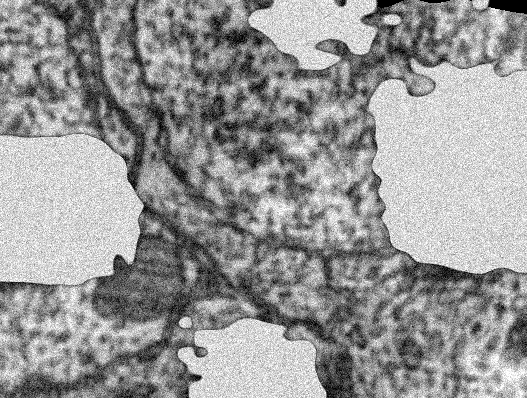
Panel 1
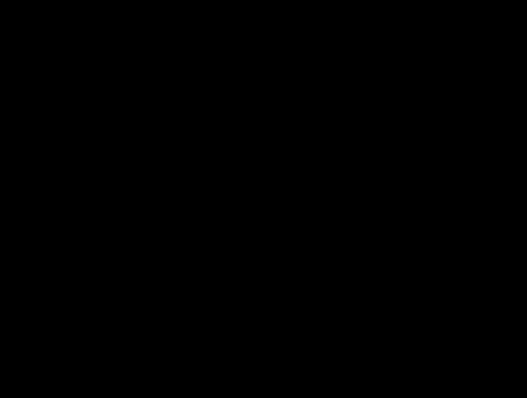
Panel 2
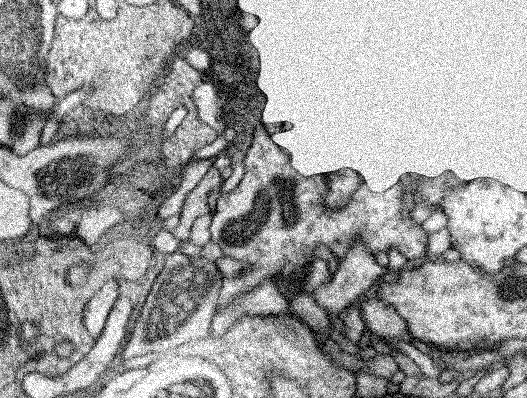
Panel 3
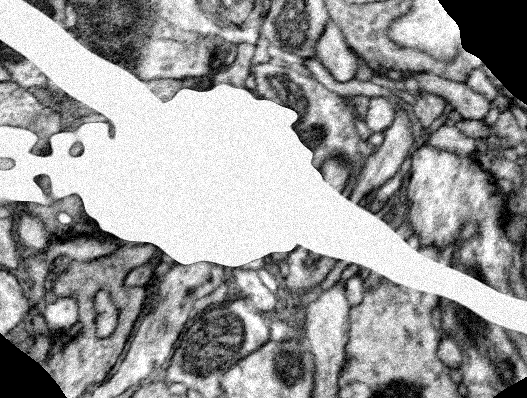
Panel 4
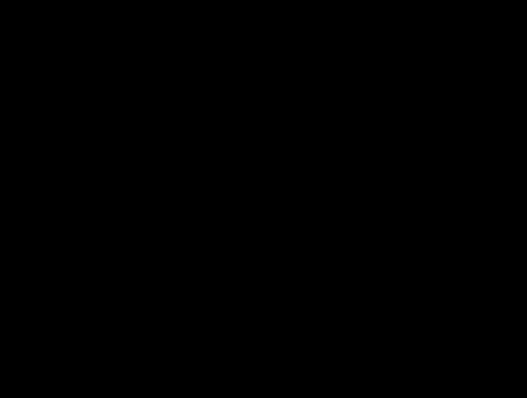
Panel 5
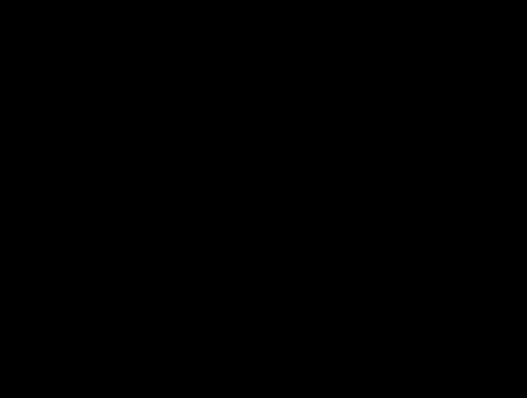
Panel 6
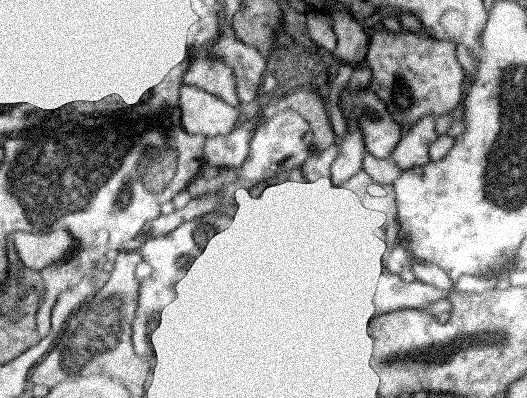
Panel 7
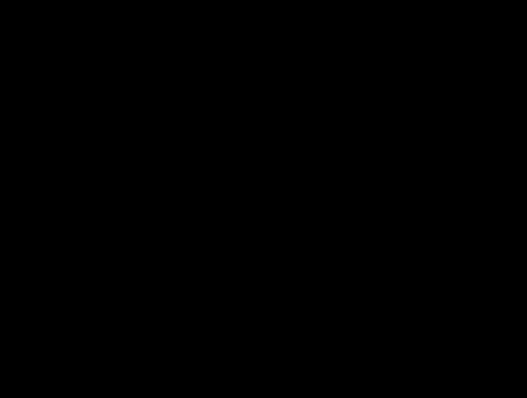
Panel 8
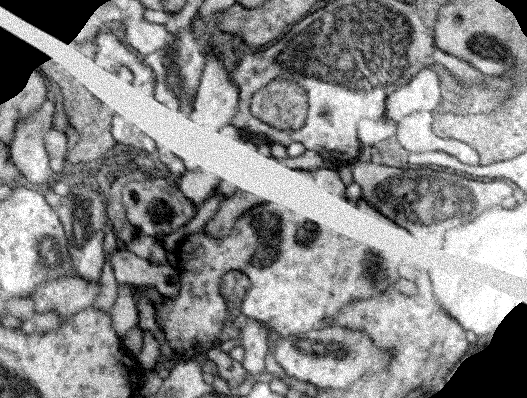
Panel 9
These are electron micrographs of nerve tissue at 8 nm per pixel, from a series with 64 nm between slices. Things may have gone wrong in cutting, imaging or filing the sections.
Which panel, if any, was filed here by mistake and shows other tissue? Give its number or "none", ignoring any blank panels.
1

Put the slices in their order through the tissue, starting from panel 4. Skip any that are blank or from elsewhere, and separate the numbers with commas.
4, 3, 9, 7

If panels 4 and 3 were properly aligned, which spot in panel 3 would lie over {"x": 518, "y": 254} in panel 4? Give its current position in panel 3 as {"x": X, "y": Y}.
{"x": 524, "y": 335}

